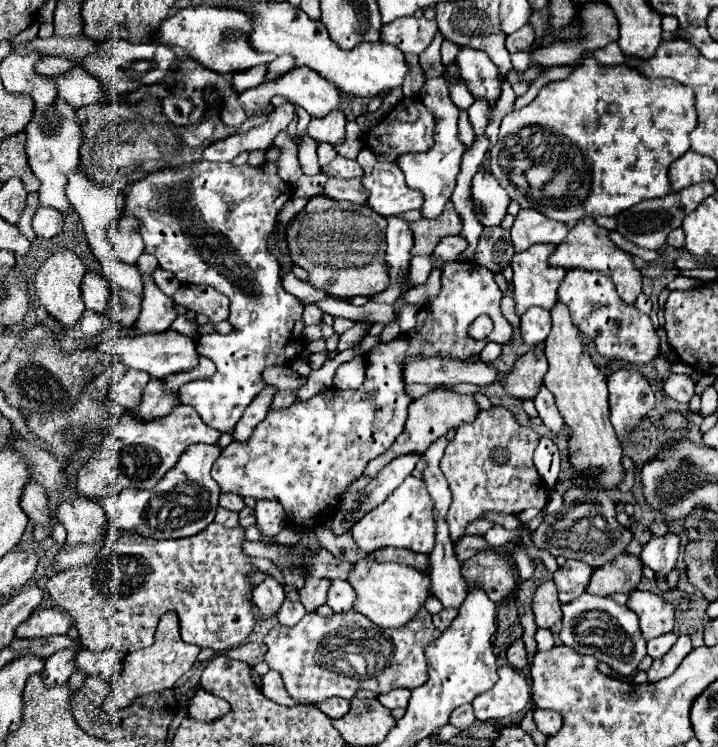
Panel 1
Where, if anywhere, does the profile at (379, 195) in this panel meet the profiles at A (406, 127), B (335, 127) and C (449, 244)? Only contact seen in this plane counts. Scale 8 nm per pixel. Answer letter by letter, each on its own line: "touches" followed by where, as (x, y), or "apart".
A: touches (387, 161)
B: apart
C: apart

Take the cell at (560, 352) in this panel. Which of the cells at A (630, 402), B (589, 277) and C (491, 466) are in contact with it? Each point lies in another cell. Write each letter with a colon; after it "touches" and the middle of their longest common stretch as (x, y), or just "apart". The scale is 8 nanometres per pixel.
A: touches (609, 412)
B: touches (571, 318)
C: apart

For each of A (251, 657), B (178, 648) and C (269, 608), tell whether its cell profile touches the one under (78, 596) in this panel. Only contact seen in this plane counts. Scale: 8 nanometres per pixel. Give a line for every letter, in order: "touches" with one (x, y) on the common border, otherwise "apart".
A: touches (236, 646)
B: touches (179, 633)
C: touches (254, 604)

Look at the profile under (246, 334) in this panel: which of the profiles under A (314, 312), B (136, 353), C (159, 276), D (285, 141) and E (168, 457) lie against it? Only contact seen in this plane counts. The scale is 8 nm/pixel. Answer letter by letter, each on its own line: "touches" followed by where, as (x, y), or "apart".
A: touches (302, 317)
B: touches (196, 348)
C: touches (171, 272)
D: touches (280, 177)
E: touches (201, 417)

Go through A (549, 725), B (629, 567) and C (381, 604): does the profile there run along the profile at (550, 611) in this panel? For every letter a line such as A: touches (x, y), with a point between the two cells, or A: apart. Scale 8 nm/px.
A: apart
B: apart
C: apart

